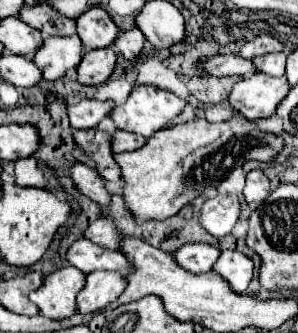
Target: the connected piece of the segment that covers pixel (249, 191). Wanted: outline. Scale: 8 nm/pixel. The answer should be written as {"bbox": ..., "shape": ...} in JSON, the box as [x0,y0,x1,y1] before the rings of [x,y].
{"bbox":[244,169,270,203],"shape":[[[254,169],[246,175],[246,187],[244,187],[244,199],[248,203],[256,201],[264,201],[270,193],[270,181],[266,179],[266,175],[260,169]]]}

